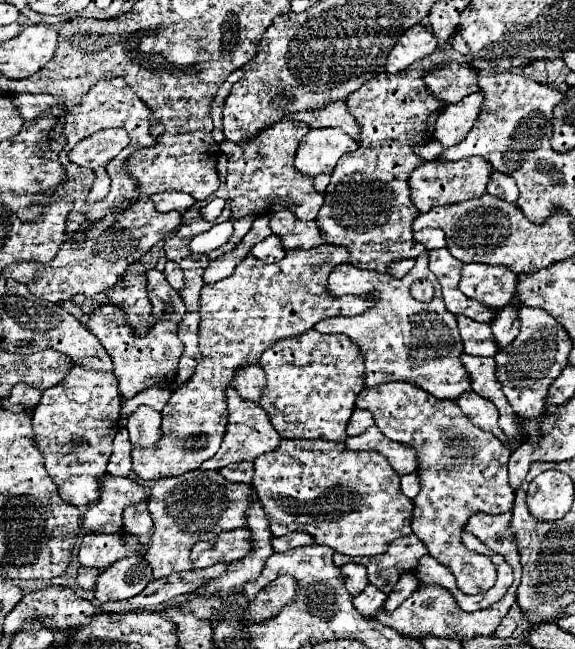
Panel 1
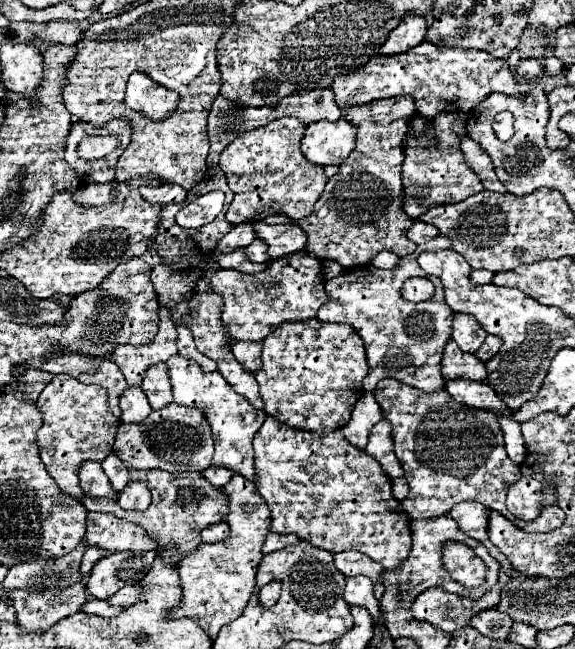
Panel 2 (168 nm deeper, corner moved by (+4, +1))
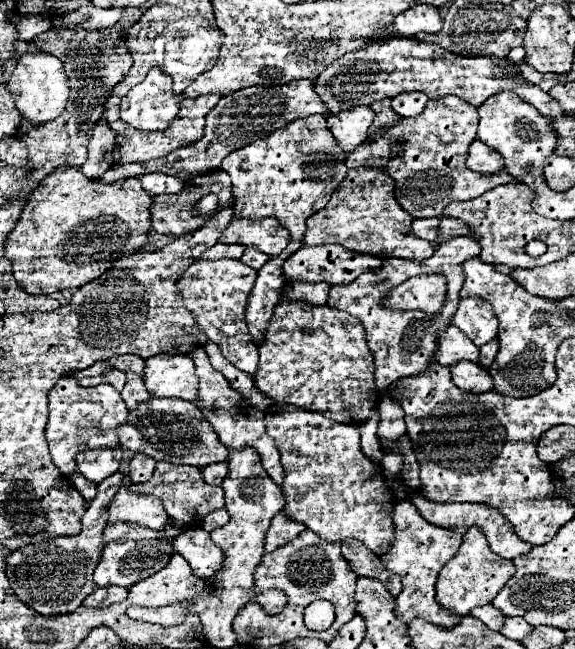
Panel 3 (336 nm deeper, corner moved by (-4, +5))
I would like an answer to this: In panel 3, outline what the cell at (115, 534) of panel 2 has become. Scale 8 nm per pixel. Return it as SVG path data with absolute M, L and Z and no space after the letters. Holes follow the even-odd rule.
M126 477L126 483L110 501L108 523L122 521L122 523L136 523L158 533L164 531L168 515L162 509L162 503L150 495L130 493L128 485L130 485L130 479Z

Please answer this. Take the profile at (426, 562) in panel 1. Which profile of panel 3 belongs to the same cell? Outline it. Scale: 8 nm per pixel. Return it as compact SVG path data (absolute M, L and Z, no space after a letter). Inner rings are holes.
M398 501L394 509L394 527L398 527L394 543L390 551L382 555L382 561L388 571L402 577L402 593L396 597L396 617L402 623L410 623L412 619L420 617L428 623L434 623L442 629L454 629L460 621L456 615L446 615L446 611L438 609L438 603L434 603L434 585L438 579L438 573L442 567L458 553L462 545L462 535L454 529L436 527L428 523L418 509L410 501Z

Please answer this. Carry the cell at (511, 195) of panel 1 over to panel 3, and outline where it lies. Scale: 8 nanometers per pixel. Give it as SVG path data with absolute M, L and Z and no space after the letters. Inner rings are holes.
M474 139L468 149L468 167L476 173L498 173L502 171L502 157L498 151L490 151L480 139Z

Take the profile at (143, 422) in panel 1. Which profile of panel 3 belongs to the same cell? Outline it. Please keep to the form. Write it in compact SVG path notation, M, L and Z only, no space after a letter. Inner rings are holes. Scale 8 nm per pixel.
M128 373L126 377L128 377L128 379L126 379L126 385L124 385L124 389L122 389L120 395L122 395L124 403L128 405L128 409L134 411L140 403L146 403L146 401L150 399L150 393L146 391L146 387L144 387L144 379L142 379L140 375Z

